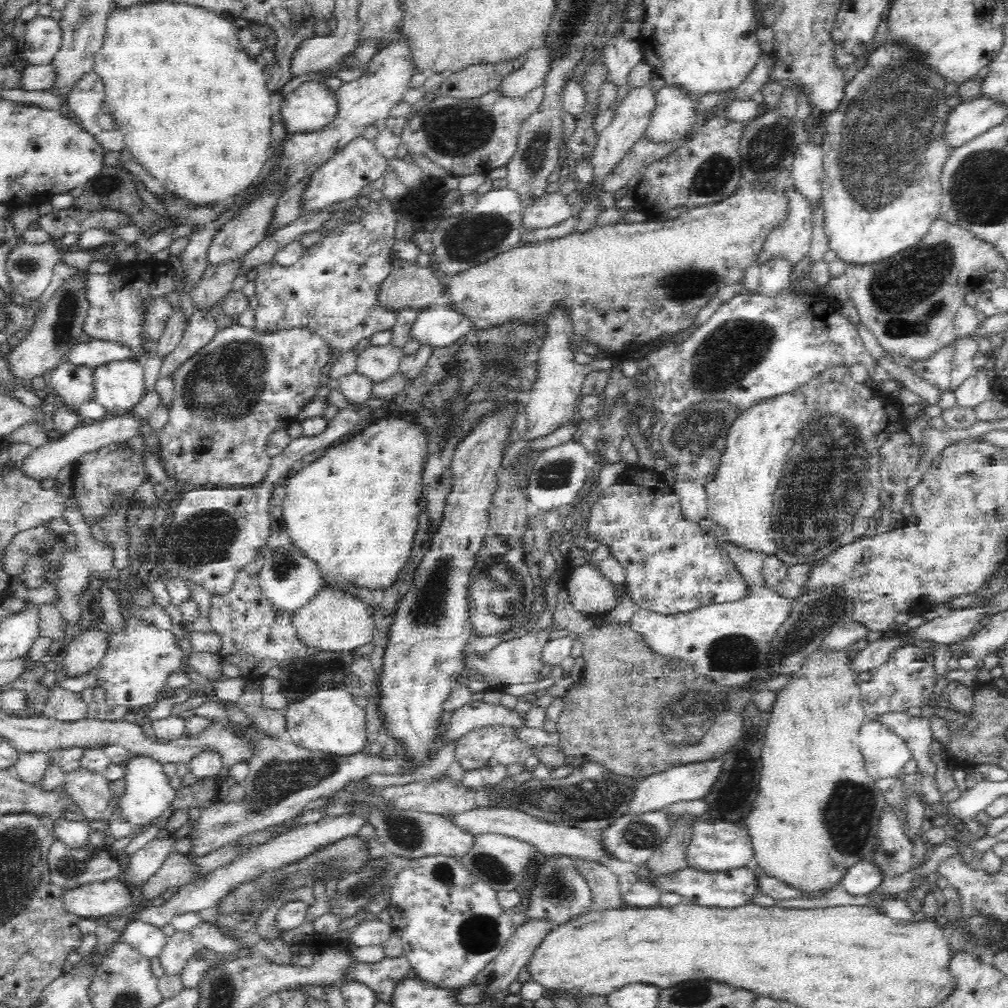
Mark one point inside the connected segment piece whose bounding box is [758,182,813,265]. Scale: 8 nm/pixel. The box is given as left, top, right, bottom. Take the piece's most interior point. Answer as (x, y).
(791, 236)

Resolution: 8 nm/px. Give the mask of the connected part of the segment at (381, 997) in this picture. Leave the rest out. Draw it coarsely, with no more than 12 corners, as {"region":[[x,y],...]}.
{"region":[[404,955],[358,962],[346,980],[368,986],[390,1005],[396,986],[407,980]]}

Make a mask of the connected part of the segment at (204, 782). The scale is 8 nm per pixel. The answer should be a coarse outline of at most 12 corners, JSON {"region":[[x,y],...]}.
{"region":[[217,777],[197,779],[174,791],[170,806],[206,810],[219,795]]}

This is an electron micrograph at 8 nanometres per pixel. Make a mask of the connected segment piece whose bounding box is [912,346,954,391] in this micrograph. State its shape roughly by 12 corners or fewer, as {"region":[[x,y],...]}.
{"region":[[941,348],[912,372],[946,391],[953,352]]}

